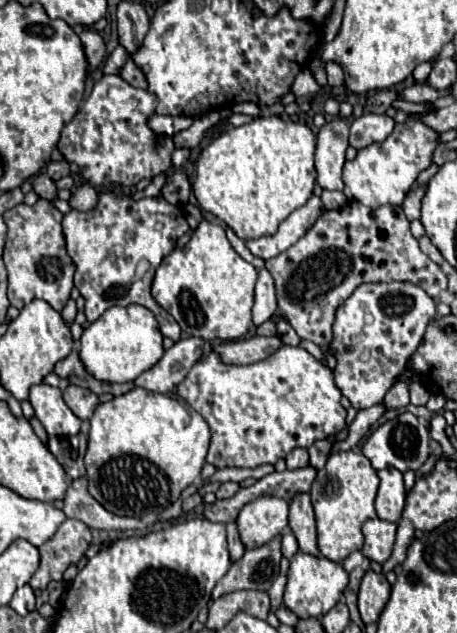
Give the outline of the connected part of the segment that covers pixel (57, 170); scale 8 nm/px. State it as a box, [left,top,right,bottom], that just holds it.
[47,160,71,182]

